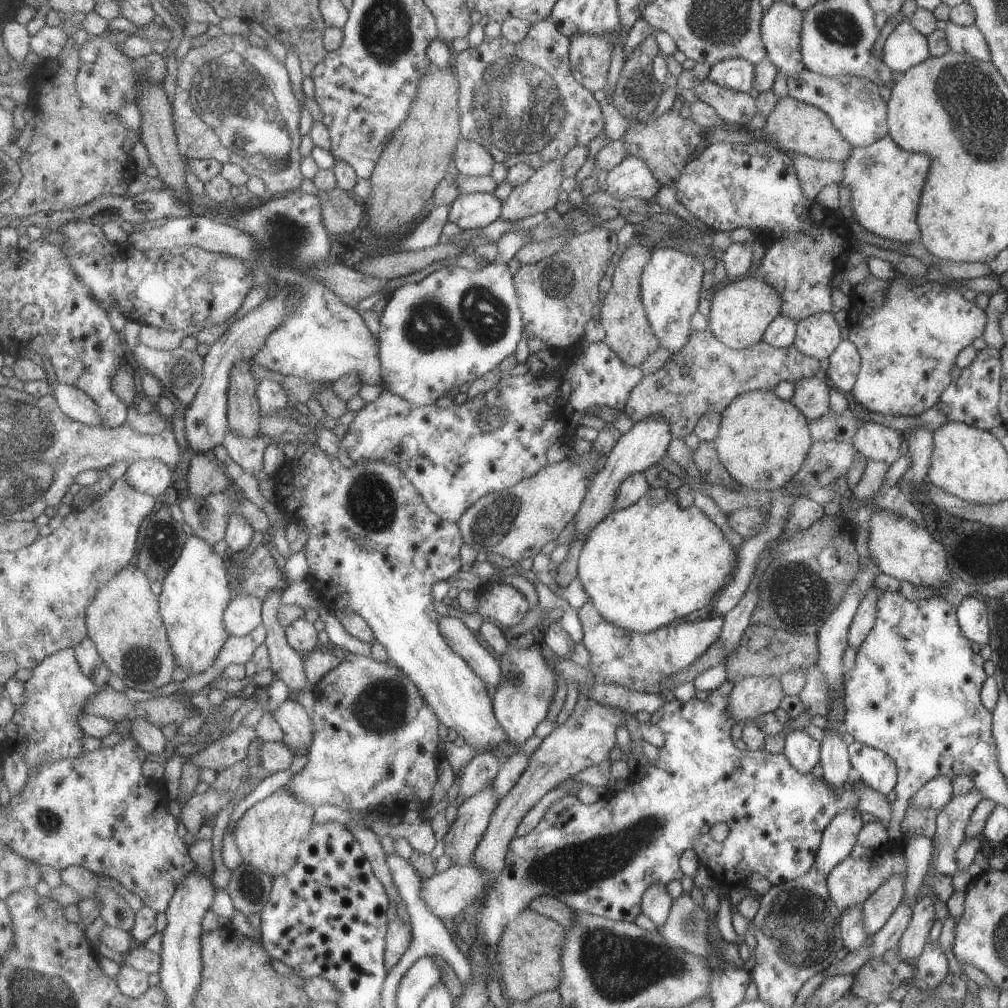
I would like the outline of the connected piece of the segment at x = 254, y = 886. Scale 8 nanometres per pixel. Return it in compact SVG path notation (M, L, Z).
M244 863L240 868L232 870L232 880L226 892L232 896L236 909L250 916L264 912L274 889L275 878L272 875Z

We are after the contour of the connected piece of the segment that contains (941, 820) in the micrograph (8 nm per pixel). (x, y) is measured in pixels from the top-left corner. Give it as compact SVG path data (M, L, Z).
M974 787L968 794L954 795L950 802L939 810L934 836L937 849L933 857L938 876L953 876L957 871L956 850L965 840L966 827L982 799L982 793Z

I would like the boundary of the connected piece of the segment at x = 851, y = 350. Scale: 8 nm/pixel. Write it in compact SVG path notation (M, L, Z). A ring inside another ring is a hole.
M842 340L829 358L830 368L823 373L825 378L838 391L852 392L861 367L861 356L854 343Z

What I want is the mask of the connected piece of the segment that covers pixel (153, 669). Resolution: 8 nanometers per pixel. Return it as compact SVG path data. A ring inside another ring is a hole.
M138 565L129 566L118 574L118 578L98 592L92 606L88 608L88 637L96 641L98 652L103 654L108 666L112 666L112 670L128 687L150 692L174 682L174 672L179 667L168 625L162 613L161 598L152 590L152 582L151 576Z

